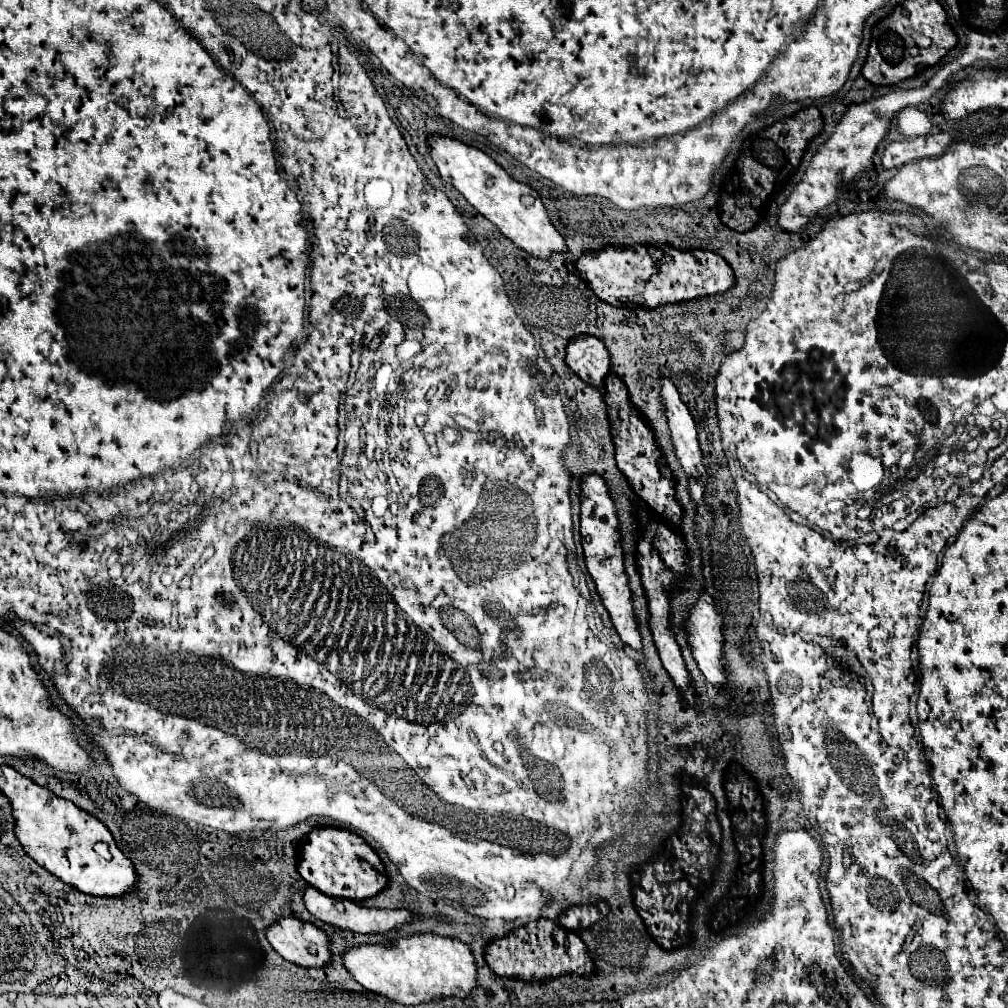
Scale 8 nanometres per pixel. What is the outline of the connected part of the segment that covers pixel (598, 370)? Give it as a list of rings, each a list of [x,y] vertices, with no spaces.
[[[579,335],[567,343],[565,363],[589,385],[603,387],[605,377],[611,373],[609,351],[603,341],[593,335]]]

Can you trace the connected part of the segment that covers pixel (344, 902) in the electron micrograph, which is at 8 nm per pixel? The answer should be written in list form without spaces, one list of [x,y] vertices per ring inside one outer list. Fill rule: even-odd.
[[[307,887],[303,893],[303,903],[307,905],[307,911],[321,919],[323,923],[335,925],[339,929],[349,929],[355,933],[385,933],[391,929],[401,929],[405,923],[413,921],[411,911],[407,909],[397,909],[397,911],[389,911],[389,909],[369,909],[369,907],[361,907],[349,899],[337,899],[337,897],[327,897],[321,891],[317,891],[315,887]]]

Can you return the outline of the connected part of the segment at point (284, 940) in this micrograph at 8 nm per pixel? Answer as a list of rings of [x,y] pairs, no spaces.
[[[285,917],[269,925],[267,941],[281,957],[301,967],[323,967],[331,961],[325,931],[295,917]]]

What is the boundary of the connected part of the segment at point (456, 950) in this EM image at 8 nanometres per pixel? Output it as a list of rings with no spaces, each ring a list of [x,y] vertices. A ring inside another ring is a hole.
[[[413,933],[411,937],[401,937],[397,939],[395,945],[355,945],[345,951],[343,957],[345,969],[353,975],[357,983],[361,983],[365,989],[385,995],[391,1001],[397,1001],[401,1005],[417,1005],[423,1001],[433,1001],[433,999],[443,999],[443,997],[459,997],[465,999],[471,995],[475,989],[475,959],[471,957],[471,951],[465,943],[459,939],[449,939],[449,937],[439,937],[433,933]]]

